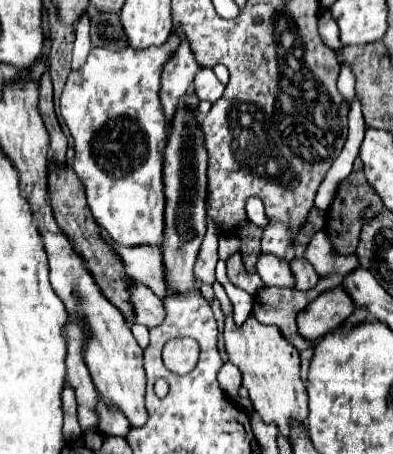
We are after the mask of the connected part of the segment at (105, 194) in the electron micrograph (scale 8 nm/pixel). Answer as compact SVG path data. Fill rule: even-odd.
M170 34L164 46L150 46L144 50L122 48L106 50L94 48L88 56L88 62L78 70L70 72L60 98L60 112L66 126L76 142L74 172L86 188L88 206L94 220L108 230L112 240L124 246L152 244L160 246L164 232L164 192L162 192L162 154L160 144L166 138L166 116L162 114L162 104L158 98L162 66L168 62L170 54L182 44L178 34Z

